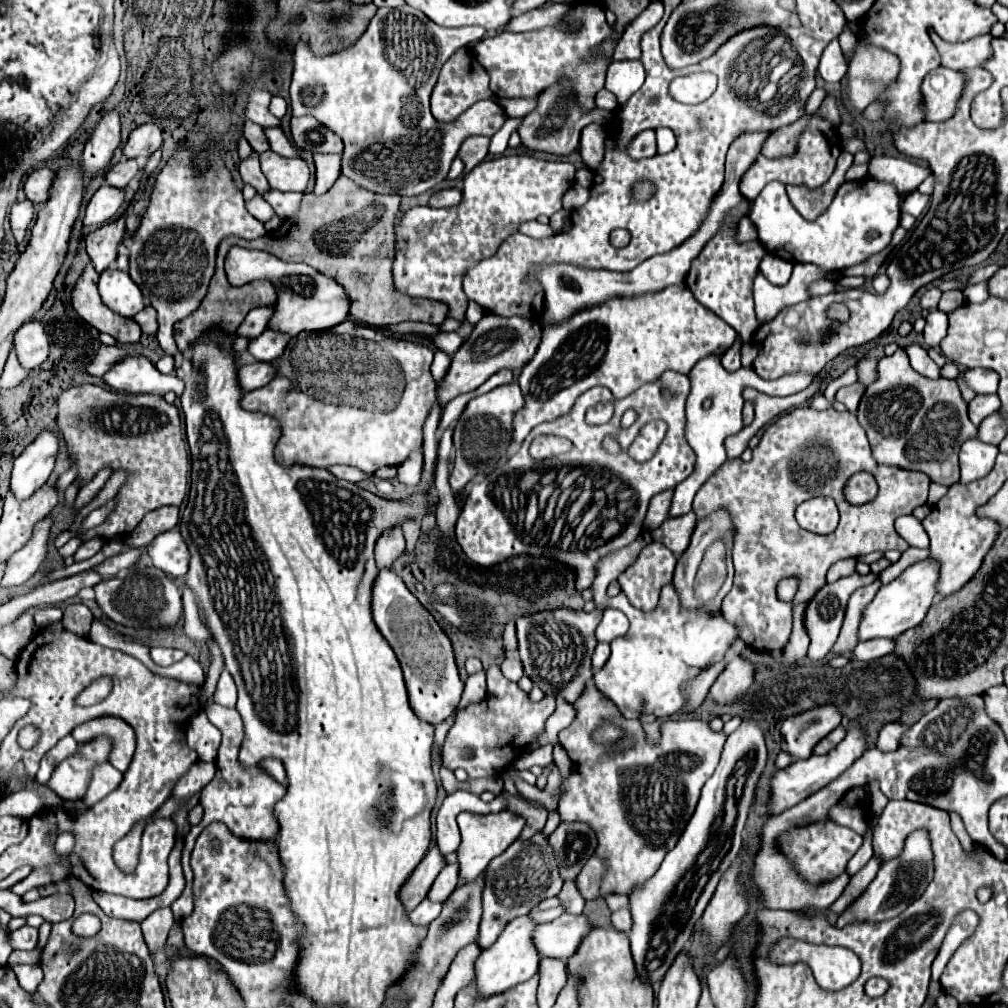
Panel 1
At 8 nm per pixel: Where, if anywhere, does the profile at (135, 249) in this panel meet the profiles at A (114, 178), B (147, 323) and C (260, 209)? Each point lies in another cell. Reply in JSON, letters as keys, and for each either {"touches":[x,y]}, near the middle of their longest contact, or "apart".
{"A":"apart","B":{"touches":[156,316]},"C":{"touches":[251,214]}}

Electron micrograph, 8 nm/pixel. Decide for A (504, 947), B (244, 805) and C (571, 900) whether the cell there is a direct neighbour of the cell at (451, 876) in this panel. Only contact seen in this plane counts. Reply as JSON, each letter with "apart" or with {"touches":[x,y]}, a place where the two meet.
{"A":"apart","B":"apart","C":"apart"}

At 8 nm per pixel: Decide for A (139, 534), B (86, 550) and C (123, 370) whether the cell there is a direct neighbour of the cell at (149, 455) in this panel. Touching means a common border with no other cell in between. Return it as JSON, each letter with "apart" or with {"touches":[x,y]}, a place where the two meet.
{"A":{"touches":[147,513]},"B":{"touches":[95,536]},"C":{"touches":[134,393]}}

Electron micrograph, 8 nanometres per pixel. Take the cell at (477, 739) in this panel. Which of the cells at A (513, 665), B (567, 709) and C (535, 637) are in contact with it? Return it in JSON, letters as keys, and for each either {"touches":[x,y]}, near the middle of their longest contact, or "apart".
{"A":{"touches":[505,676]},"B":{"touches":[546,720]},"C":{"touches":[551,694]}}

